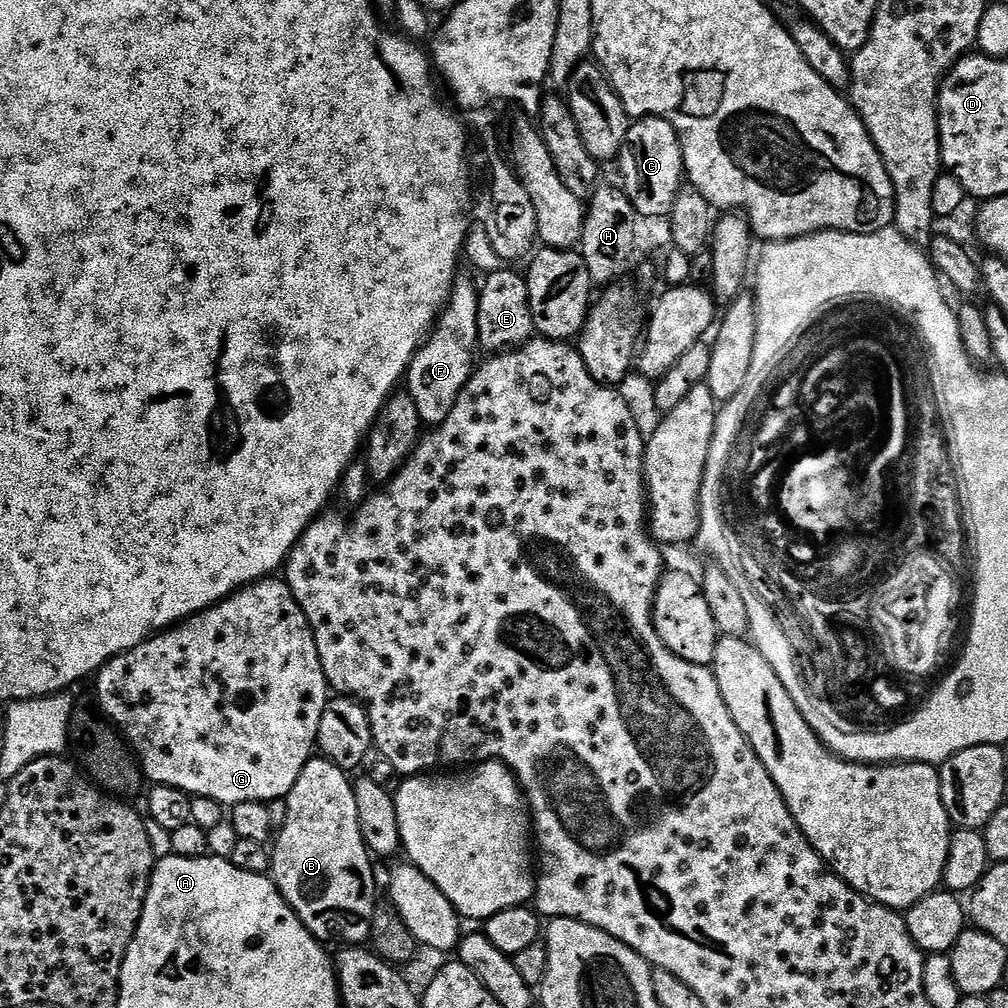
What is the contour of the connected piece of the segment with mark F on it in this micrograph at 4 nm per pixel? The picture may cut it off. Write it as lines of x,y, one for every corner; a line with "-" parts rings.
464,274
457,275
452,295
441,311
425,341
416,349
406,373
406,391
414,398
418,414
425,425
435,426
448,417
458,402
458,394
472,377
478,353
478,308
480,293
477,281

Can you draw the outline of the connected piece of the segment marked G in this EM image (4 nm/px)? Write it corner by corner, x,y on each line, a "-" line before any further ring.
265,578
256,581
255,584
248,584
241,588
238,592
233,592
225,600
218,604
213,604
211,608
207,608
205,612
198,612
194,616
188,617
187,620
181,620
179,624
164,629
163,632
157,632
148,637
138,646
134,646
125,652
119,652
113,656
111,660
107,660
101,667
99,672
95,673
94,681
96,680
96,696
98,707
117,729
126,737
135,757
140,761
140,767
147,779
153,785
165,784
166,786
174,786
178,790
188,793
189,796
201,796
202,798
214,798
220,804
231,806
233,804
241,804
242,802
258,802
259,800
269,802
274,799
282,799
287,797
288,791
294,786
294,782
298,782
298,774
302,774
302,770
306,766
306,762
313,759
314,753
317,751
316,739
318,738
318,726
322,726
322,714
326,710
330,699
330,685
328,679
324,677
322,670
322,658
318,654
318,642
314,642
314,634
310,622
306,618
306,614
302,614
302,606
298,606
298,602
294,598
294,594
288,589
287,583
283,579

